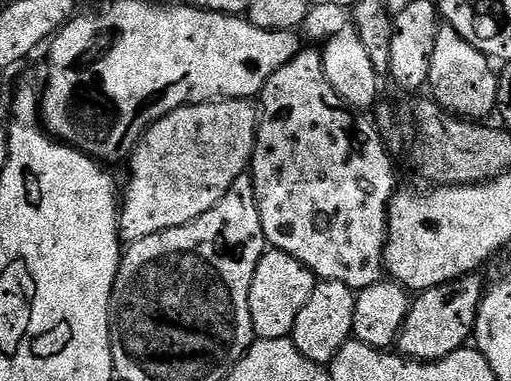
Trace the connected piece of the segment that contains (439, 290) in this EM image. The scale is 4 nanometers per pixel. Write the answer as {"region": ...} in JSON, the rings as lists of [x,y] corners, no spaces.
{"region":[[[478,273],[467,274],[456,282],[434,286],[414,295],[405,324],[397,339],[397,350],[412,362],[436,362],[464,349],[472,341],[485,282]]]}

